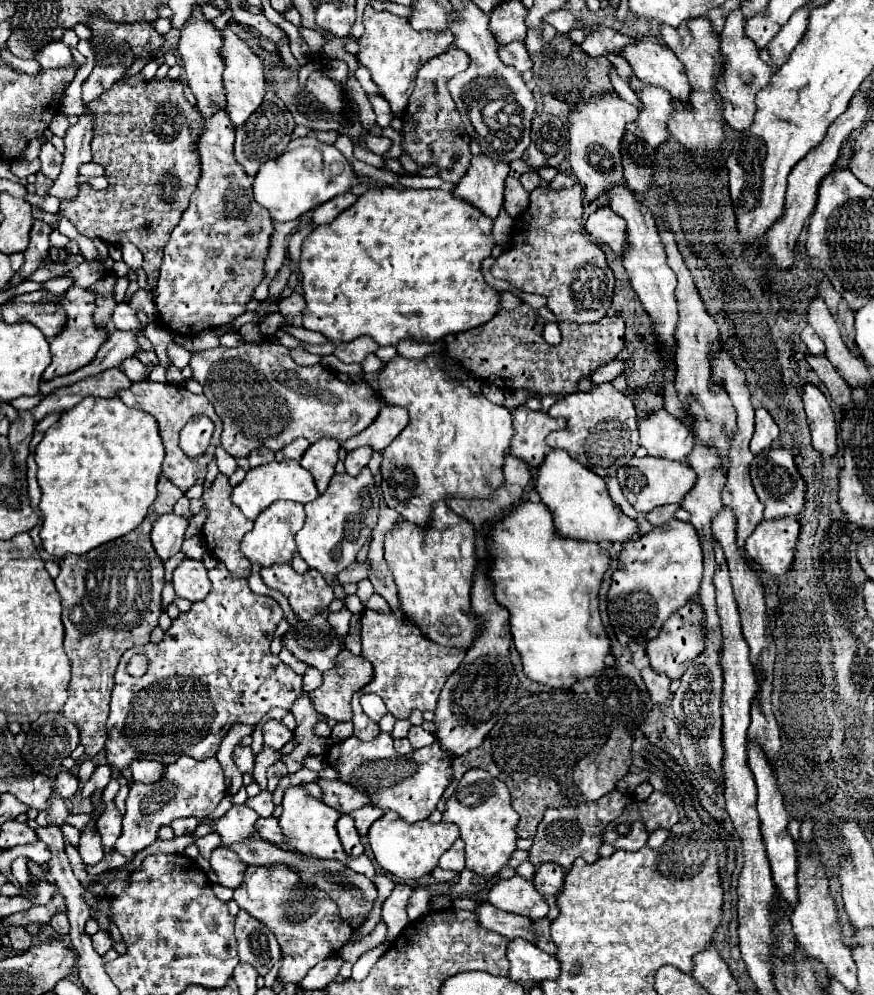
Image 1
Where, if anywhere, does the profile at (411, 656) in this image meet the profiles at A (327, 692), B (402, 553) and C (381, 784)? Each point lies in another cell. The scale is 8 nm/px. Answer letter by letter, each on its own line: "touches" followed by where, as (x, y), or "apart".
A: touches (363, 687)
B: touches (430, 638)
C: touches (365, 740)

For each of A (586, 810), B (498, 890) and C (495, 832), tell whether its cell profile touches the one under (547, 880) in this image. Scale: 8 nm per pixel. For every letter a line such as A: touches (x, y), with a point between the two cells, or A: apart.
A: touches (554, 863)
B: touches (537, 889)
C: apart

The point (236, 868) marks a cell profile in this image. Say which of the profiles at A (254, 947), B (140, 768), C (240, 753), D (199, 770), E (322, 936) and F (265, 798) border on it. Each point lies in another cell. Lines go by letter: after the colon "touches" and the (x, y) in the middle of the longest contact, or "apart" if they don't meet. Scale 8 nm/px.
A: apart
B: apart
C: apart
D: apart
E: touches (243, 878)
F: apart

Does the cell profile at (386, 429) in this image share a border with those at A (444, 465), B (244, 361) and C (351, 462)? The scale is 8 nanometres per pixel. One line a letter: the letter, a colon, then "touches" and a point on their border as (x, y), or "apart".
A: touches (403, 427)
B: touches (364, 428)
C: touches (362, 446)

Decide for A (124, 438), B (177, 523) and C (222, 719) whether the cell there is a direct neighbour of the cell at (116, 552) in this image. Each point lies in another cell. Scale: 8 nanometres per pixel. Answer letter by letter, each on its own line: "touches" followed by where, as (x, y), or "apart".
A: touches (124, 534)
B: touches (151, 539)
C: touches (111, 691)

